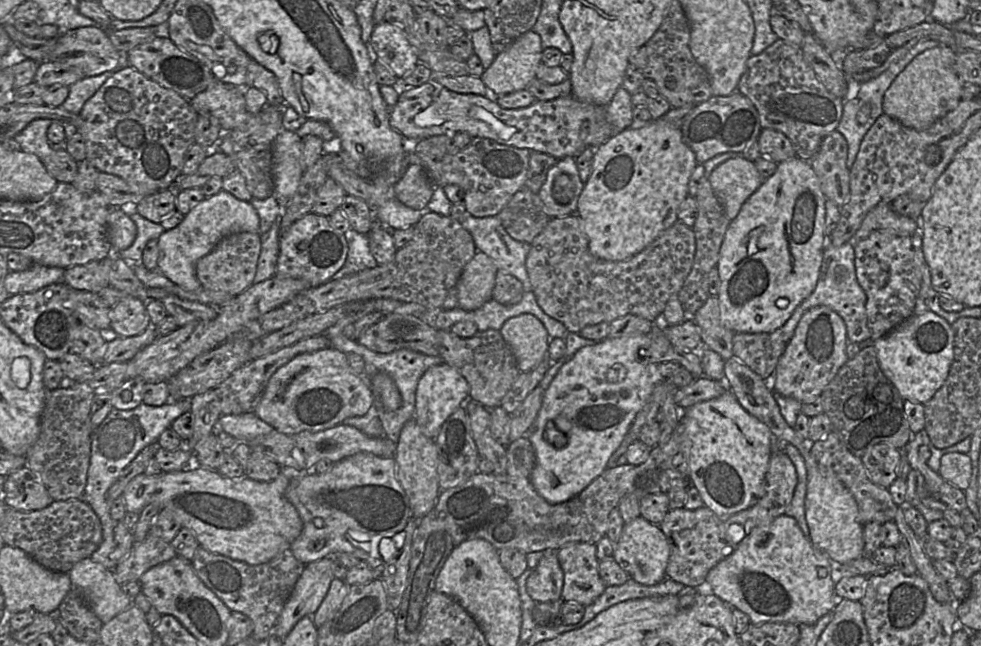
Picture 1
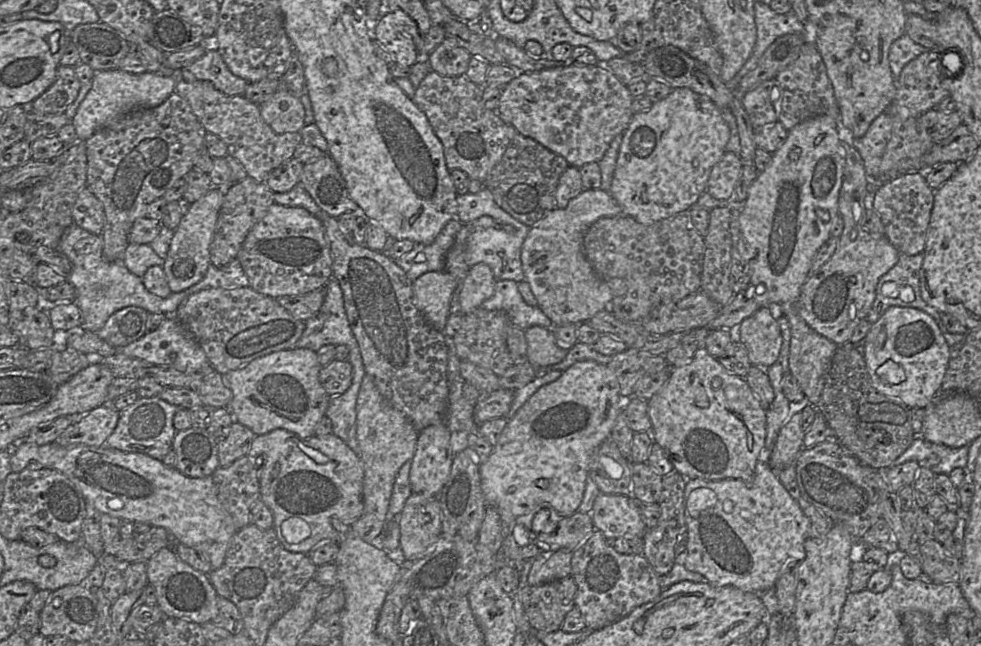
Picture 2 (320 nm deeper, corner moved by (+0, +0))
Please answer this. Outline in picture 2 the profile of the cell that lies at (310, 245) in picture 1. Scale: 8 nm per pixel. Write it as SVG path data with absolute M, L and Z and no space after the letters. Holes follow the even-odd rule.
M273 203L265 216L247 234L236 259L248 277L250 287L272 298L312 292L324 287L333 275L330 247L322 221L302 207Z

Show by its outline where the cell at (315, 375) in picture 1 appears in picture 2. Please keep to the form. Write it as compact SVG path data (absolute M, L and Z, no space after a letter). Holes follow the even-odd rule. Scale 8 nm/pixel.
M297 348L273 352L226 373L225 381L232 391L228 409L234 421L248 427L255 435L280 428L302 439L310 438L315 435L331 399L319 381L321 369L315 351Z

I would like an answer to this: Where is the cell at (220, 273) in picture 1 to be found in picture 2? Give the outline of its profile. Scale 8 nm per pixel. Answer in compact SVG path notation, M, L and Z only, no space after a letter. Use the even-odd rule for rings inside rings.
M249 176L225 188L223 204L210 245L211 264L220 268L237 258L249 231L265 216L269 207L274 203L273 193L265 182L257 182Z

